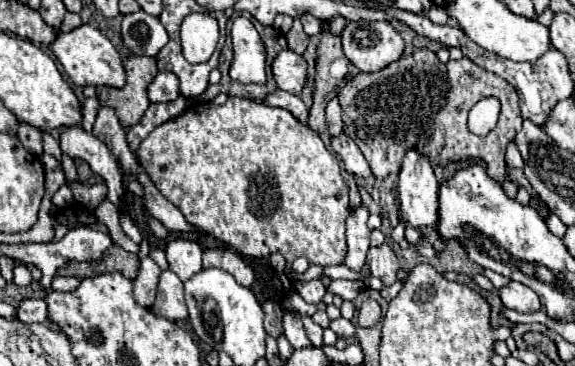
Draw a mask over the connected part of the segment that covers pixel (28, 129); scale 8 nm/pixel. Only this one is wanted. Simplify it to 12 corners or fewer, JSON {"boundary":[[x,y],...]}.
{"boundary":[[22,121],[16,135],[32,153],[42,155],[42,131]]}

